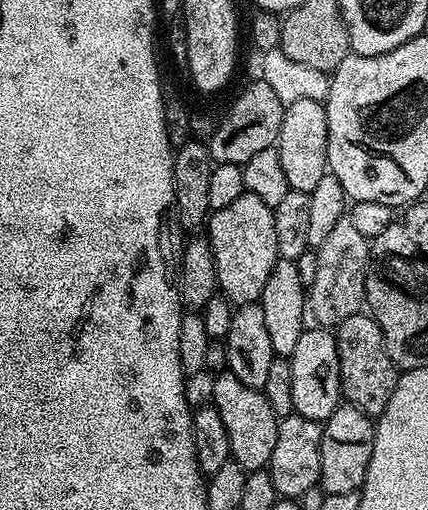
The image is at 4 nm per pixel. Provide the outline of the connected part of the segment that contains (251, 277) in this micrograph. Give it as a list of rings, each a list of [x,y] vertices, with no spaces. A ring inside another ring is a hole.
[[[244,192],[241,196],[237,196],[237,200],[233,200],[233,204],[228,204],[226,208],[214,211],[205,223],[205,234],[210,239],[213,260],[216,261],[218,293],[224,294],[229,301],[235,302],[236,307],[260,301],[263,289],[273,275],[273,264],[280,259],[277,252],[277,228],[273,228],[274,215],[273,207],[263,199],[257,195]]]

